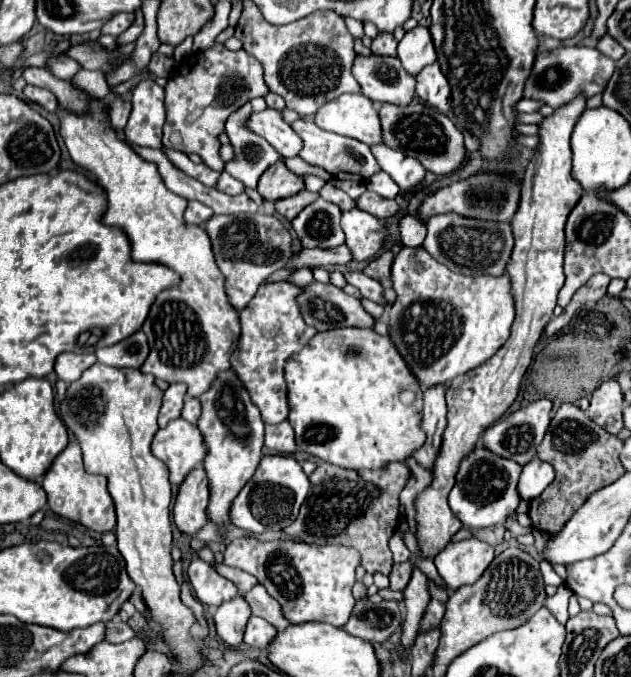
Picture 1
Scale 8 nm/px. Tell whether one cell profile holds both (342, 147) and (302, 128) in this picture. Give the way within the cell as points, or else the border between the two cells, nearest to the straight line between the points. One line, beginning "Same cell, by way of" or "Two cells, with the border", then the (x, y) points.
Same cell, by way of (308, 128)

